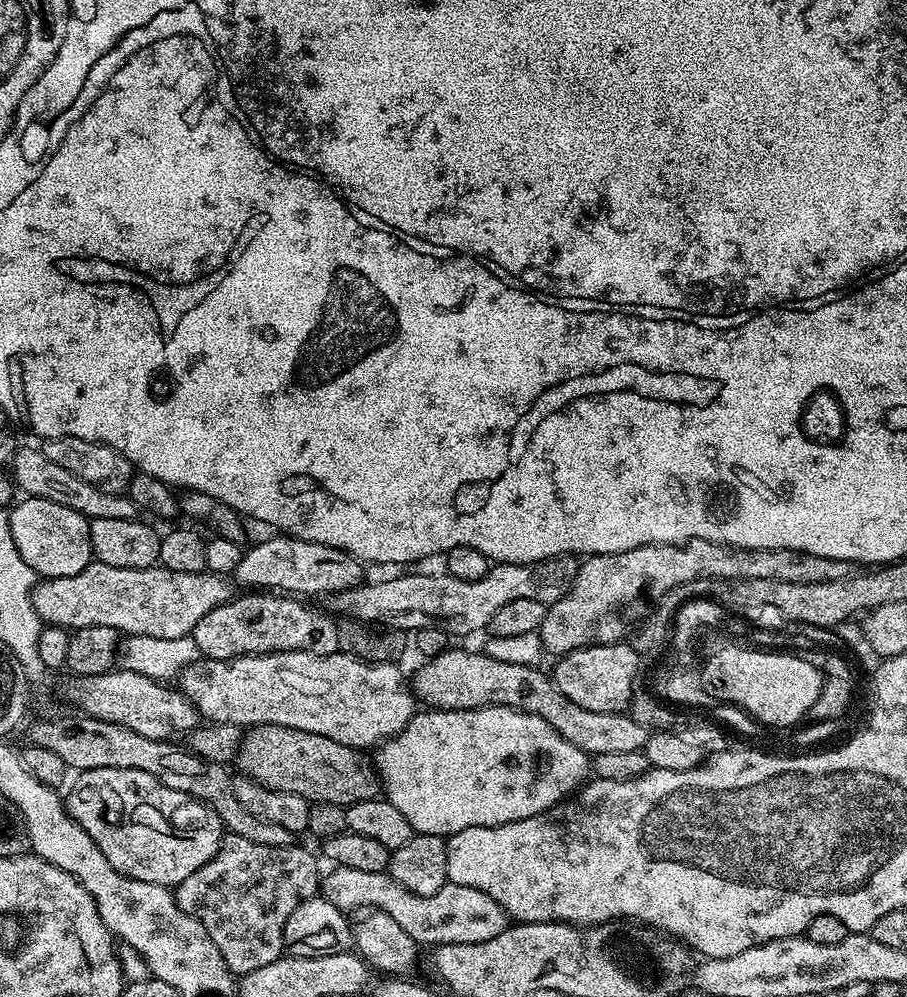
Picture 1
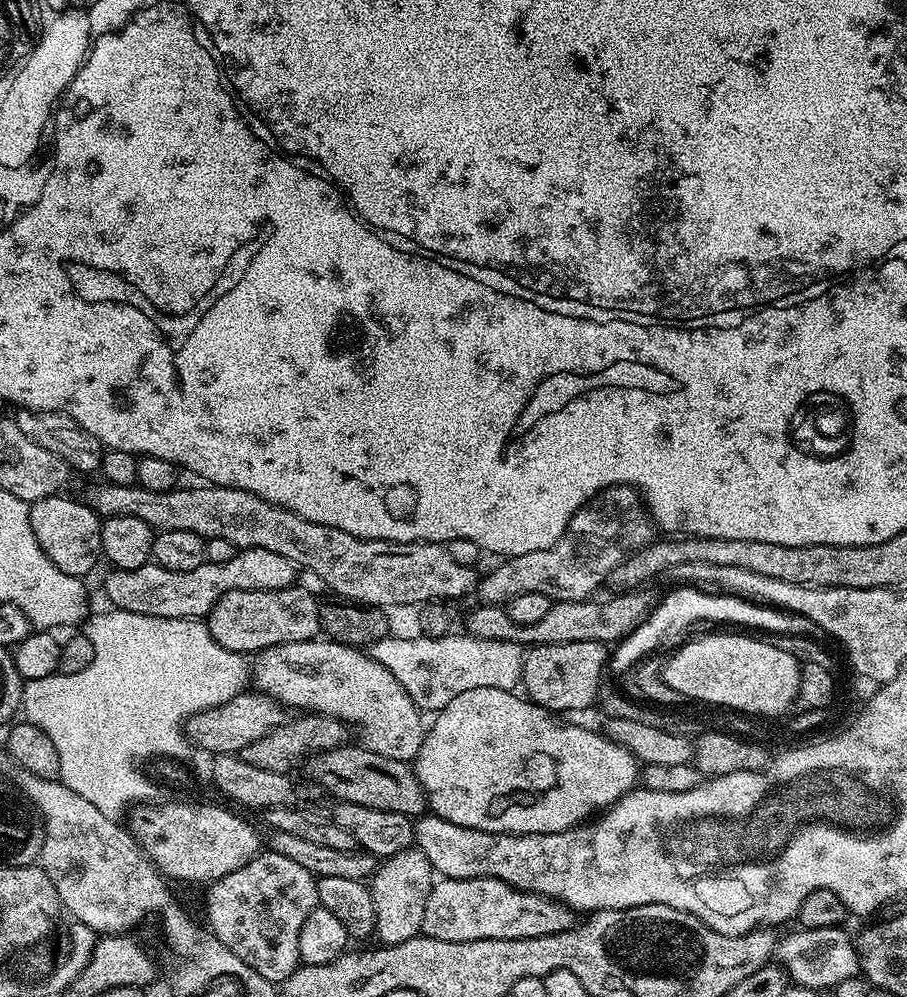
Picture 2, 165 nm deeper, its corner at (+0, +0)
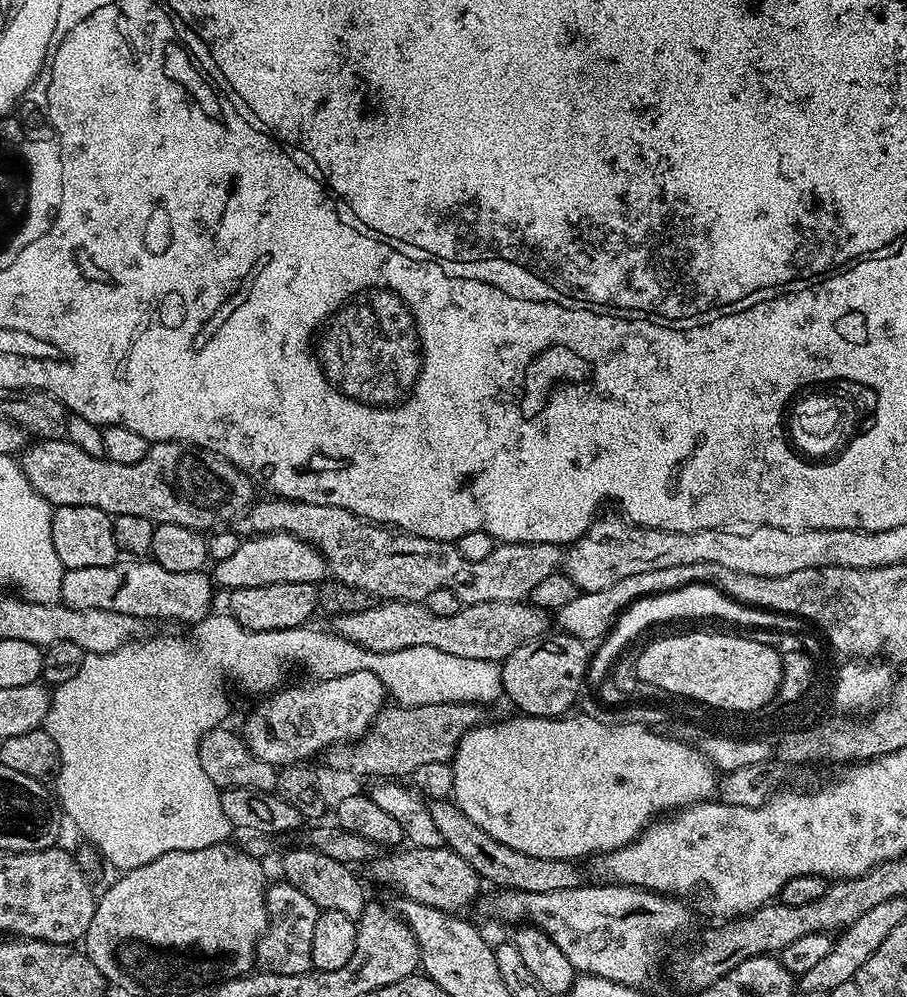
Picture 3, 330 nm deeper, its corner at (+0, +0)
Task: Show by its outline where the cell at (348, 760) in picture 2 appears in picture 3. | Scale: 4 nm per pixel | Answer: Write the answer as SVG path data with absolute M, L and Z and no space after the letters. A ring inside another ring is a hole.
M429 799L427 801L430 818L434 818L434 826L438 830L441 841L454 850L461 858L466 858L470 866L479 874L485 885L497 884L495 887L509 892L529 892L530 894L551 894L554 890L570 890L582 882L580 864L574 860L558 858L534 858L534 854L522 854L522 850L514 850L514 846L506 846L506 842L498 842L498 838L490 838L478 822L466 818L455 800Z

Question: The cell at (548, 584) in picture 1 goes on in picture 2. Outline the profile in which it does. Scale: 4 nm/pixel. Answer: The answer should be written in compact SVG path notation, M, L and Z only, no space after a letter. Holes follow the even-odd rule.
M618 484L607 496L612 504L604 504L601 508L579 508L554 546L546 550L530 550L530 554L513 556L497 563L500 565L485 580L483 577L479 581L479 603L504 606L518 594L546 594L554 602L595 597L600 583L607 581L622 561L633 552L641 552L658 536L658 529L637 489Z

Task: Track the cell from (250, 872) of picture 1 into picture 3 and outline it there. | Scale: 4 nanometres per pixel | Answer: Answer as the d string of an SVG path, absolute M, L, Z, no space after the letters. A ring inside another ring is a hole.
M277 879L277 884L269 883L266 888L266 910L268 925L256 947L256 964L263 971L274 974L302 974L313 971L310 945L314 939L314 922L318 922L321 909L317 908L298 886L287 880Z

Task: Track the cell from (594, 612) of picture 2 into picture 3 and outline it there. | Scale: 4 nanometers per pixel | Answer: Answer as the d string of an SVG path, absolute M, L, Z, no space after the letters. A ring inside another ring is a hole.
M386 600L373 603L366 610L335 617L330 628L342 638L371 652L393 652L410 646L434 646L434 650L455 654L457 658L503 662L507 656L514 654L514 650L518 650L518 646L526 646L549 635L548 620L550 624L549 613L519 600L466 604L460 607L458 614L450 614L450 618L438 618L438 614L430 614L423 602Z

